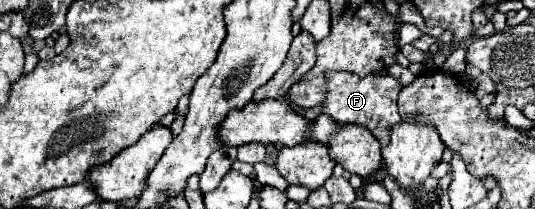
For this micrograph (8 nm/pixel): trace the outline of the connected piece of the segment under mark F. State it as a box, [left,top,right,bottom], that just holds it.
[325,72,401,146]

